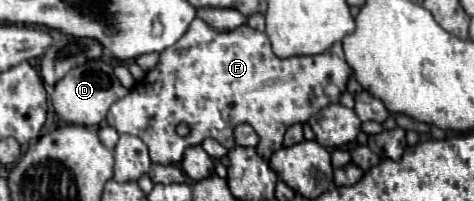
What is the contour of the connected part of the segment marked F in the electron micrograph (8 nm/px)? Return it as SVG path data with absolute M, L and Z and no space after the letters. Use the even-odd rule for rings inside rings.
M196 17L190 23L184 37L160 53L158 65L150 69L144 75L144 79L134 83L130 95L118 99L110 107L106 121L120 135L128 133L146 141L152 163L160 163L160 165L180 163L182 153L188 147L200 145L208 137L216 139L226 149L232 149L234 129L242 123L250 123L260 137L258 153L269 162L272 153L282 147L282 137L290 125L306 123L310 115L318 113L318 109L340 101L340 95L346 91L346 83L350 75L352 69L344 59L342 43L334 43L326 53L320 55L280 59L272 53L266 33L256 31L250 25L240 25L232 31L220 33ZM180 123L186 123L190 127L190 133L186 137L180 137L176 133L176 127Z

